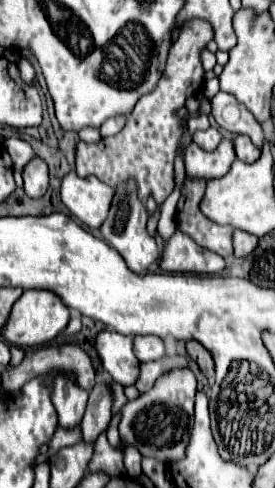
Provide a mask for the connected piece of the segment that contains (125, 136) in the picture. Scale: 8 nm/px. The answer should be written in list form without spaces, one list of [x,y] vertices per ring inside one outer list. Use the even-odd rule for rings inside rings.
[[[191,19],[183,25],[179,37],[175,39],[167,67],[163,73],[163,81],[159,81],[157,89],[145,97],[141,97],[127,119],[125,127],[113,135],[103,137],[99,143],[83,143],[77,145],[77,173],[81,177],[97,177],[99,181],[119,187],[127,181],[137,183],[139,199],[145,201],[147,197],[153,197],[157,205],[161,205],[175,189],[175,157],[179,155],[181,139],[185,133],[185,121],[177,115],[179,109],[185,107],[187,99],[193,95],[199,95],[205,85],[205,69],[201,65],[201,51],[207,47],[207,43],[213,41],[213,29],[209,23],[201,19]]]

